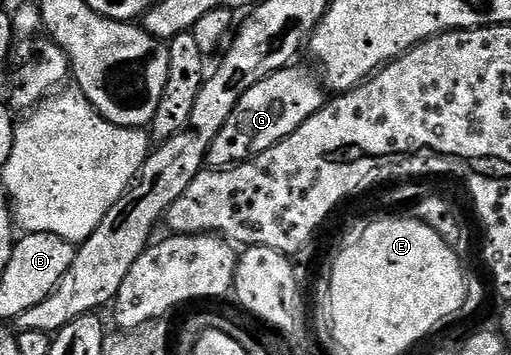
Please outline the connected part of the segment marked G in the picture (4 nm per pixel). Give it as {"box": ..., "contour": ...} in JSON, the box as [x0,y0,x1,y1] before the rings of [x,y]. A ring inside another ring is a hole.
{"box":[205,65,327,167],"contour":[[[297,65],[286,66],[284,70],[259,80],[249,91],[244,92],[231,116],[227,117],[226,124],[211,142],[205,158],[210,167],[236,166],[238,162],[254,158],[259,152],[267,152],[267,148],[291,136],[291,132],[295,132],[303,120],[315,116],[315,112],[321,110],[327,101],[327,90],[322,79],[314,71],[313,75],[307,67]]]}

